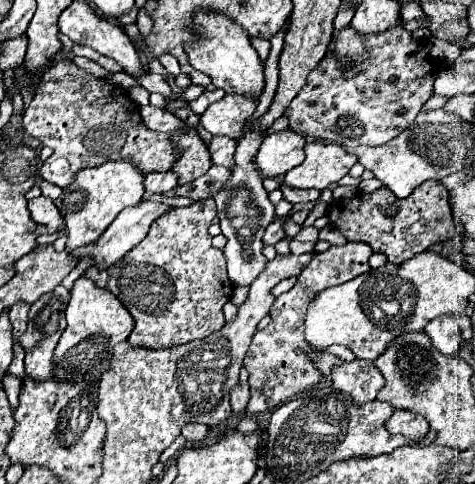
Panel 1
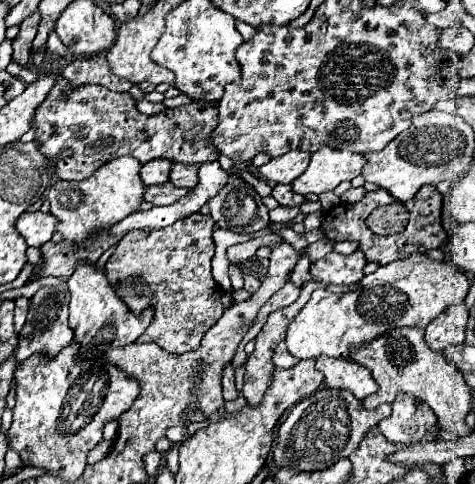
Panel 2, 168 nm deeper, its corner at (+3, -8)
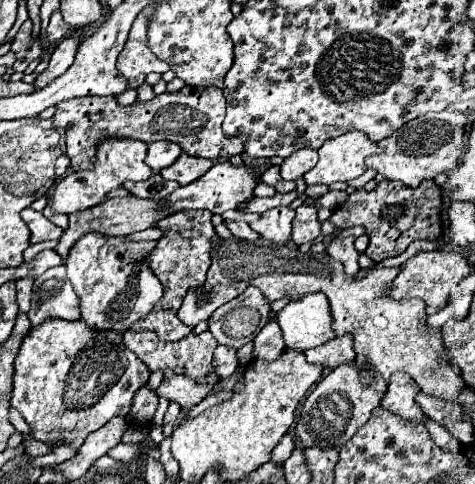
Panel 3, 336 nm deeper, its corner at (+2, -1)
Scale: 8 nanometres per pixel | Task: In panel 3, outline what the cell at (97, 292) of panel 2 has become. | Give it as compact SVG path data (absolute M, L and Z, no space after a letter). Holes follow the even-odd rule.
M88 233L74 243L64 265L80 297L82 319L88 327L124 333L134 321L152 311L162 297L162 285L146 265L146 257L154 251L154 245L156 241L130 241L126 237L108 237L102 233Z

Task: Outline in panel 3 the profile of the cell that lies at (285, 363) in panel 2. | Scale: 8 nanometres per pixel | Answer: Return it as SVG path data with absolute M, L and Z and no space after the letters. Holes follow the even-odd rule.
M270 321L254 339L254 351L252 355L256 359L268 359L274 361L282 351L286 349L280 327L276 321Z

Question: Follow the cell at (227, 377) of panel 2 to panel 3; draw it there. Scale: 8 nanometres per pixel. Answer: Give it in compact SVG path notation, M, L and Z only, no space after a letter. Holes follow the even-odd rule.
M218 345L216 351L214 351L214 371L220 379L224 377L230 377L236 369L238 369L238 359L236 359L236 349L230 349L230 347L224 347L224 345Z

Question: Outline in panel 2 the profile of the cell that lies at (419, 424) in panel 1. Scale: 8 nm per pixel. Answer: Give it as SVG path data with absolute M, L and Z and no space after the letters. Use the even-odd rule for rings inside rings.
M401 394L393 402L393 414L381 420L379 430L391 444L413 444L419 442L433 426L437 426L437 418L433 412L411 396Z

